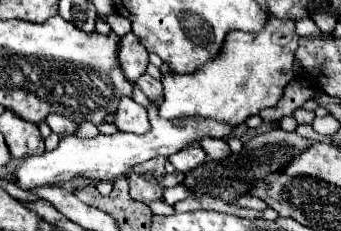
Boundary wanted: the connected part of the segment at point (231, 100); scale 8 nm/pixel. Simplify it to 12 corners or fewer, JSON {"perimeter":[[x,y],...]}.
{"perimeter":[[294,22],[230,32],[218,60],[162,76],[164,120],[232,128],[292,80]]}

